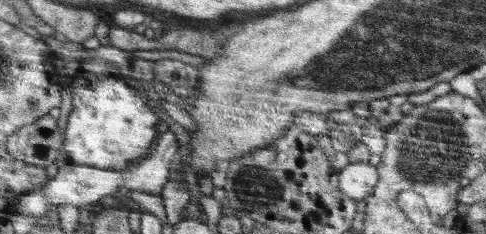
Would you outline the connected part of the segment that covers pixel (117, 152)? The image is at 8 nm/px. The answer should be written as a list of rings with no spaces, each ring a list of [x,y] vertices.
[[[80,69],[68,78],[68,85],[72,88],[73,109],[68,116],[63,147],[70,162],[101,169],[123,170],[130,160],[141,160],[140,156],[146,157],[146,152],[149,151],[150,144],[156,136],[154,126],[158,118],[139,97],[132,82],[116,76],[98,75]]]

